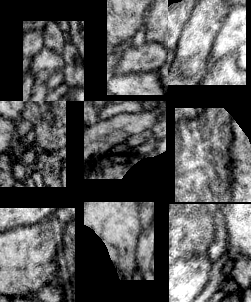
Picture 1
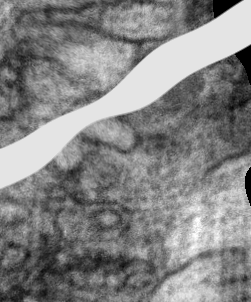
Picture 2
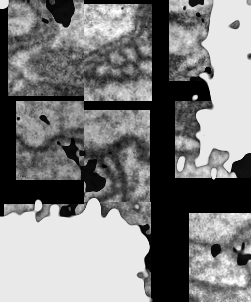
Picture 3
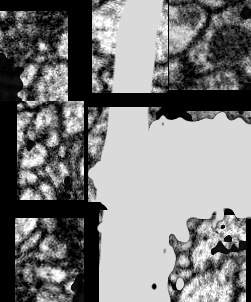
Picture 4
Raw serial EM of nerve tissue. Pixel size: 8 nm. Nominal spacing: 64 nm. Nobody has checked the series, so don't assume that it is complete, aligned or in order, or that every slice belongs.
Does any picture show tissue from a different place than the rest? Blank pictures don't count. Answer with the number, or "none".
3

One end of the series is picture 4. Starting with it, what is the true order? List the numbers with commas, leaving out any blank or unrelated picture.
4, 2, 1

